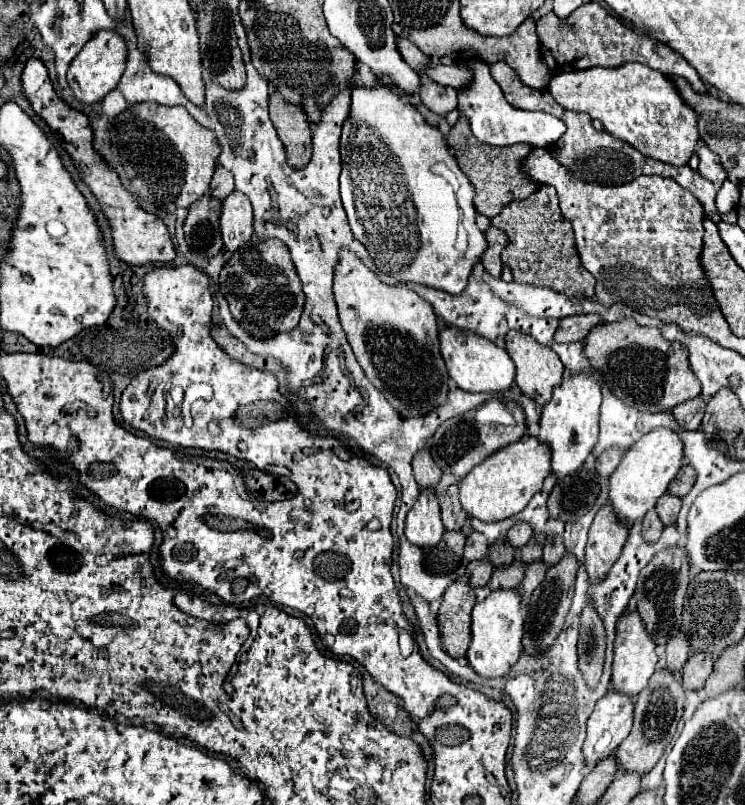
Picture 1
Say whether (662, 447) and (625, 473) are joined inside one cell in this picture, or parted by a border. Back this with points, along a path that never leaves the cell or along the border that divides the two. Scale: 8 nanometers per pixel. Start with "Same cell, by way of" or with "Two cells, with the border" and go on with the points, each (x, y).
Same cell, by way of (644, 457)

